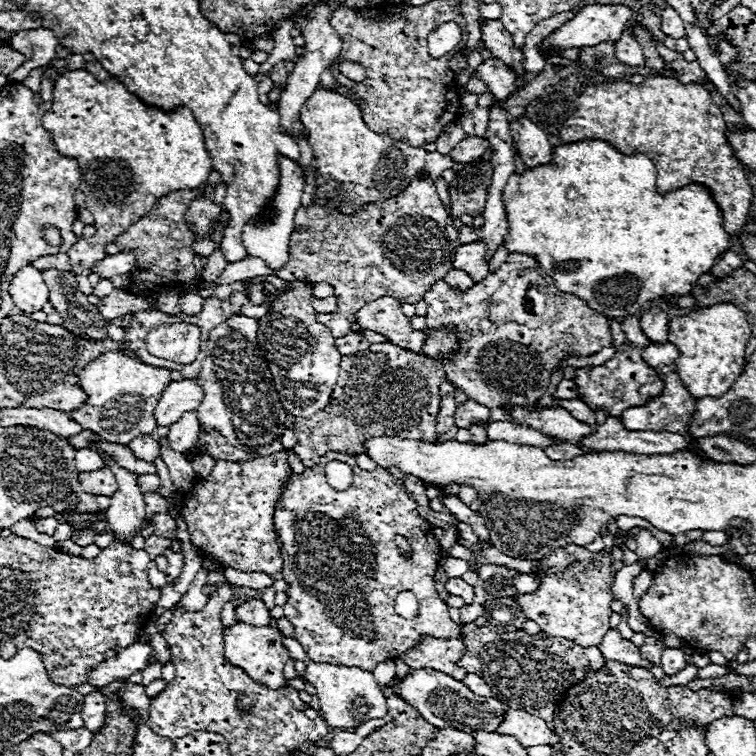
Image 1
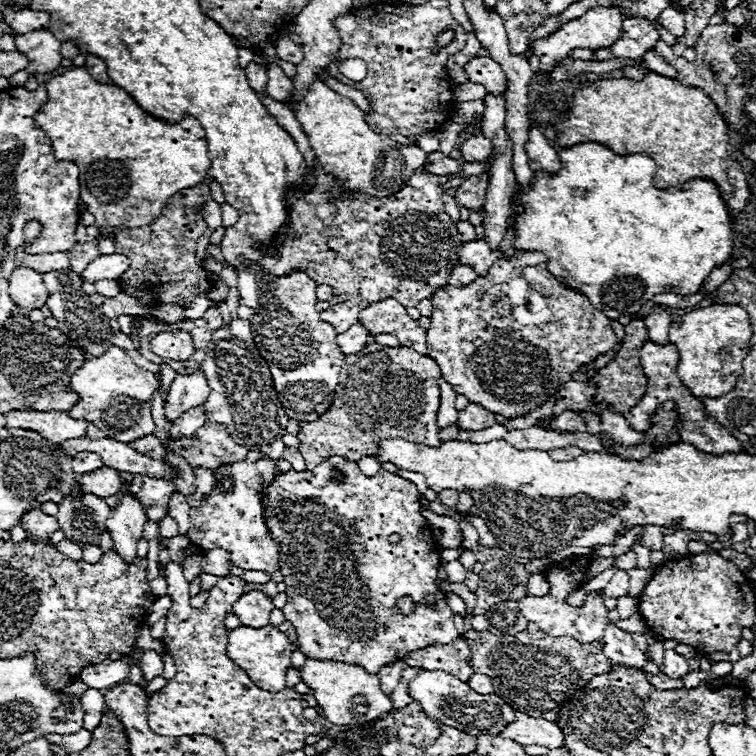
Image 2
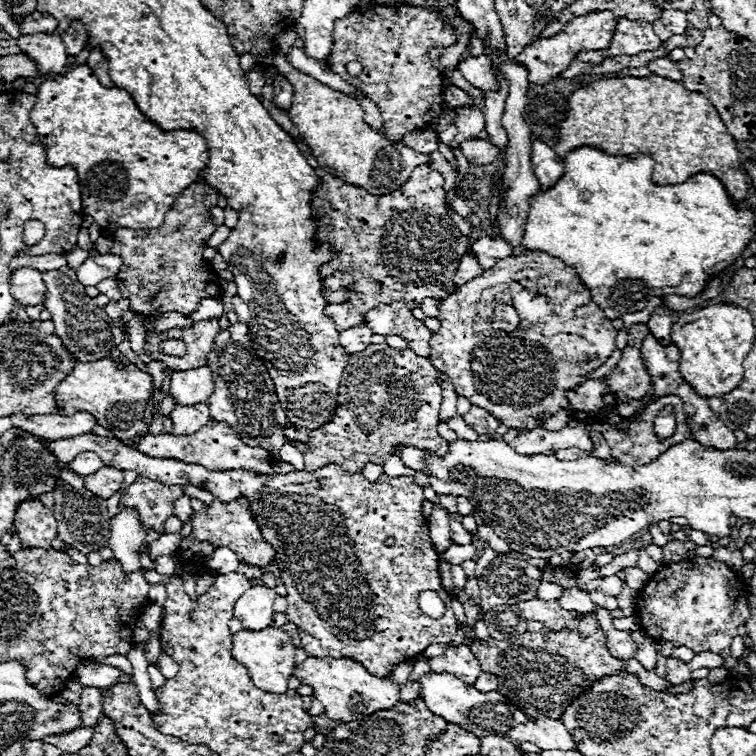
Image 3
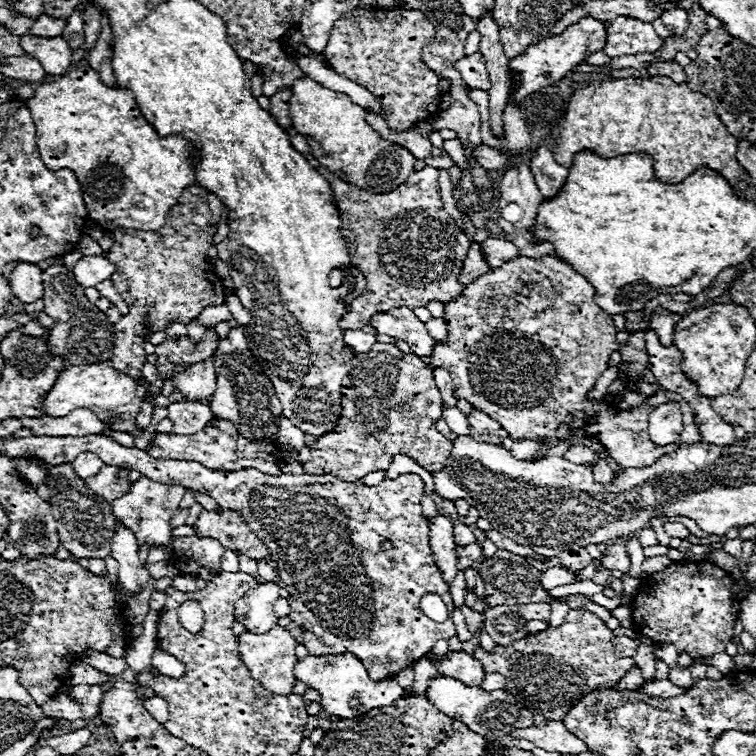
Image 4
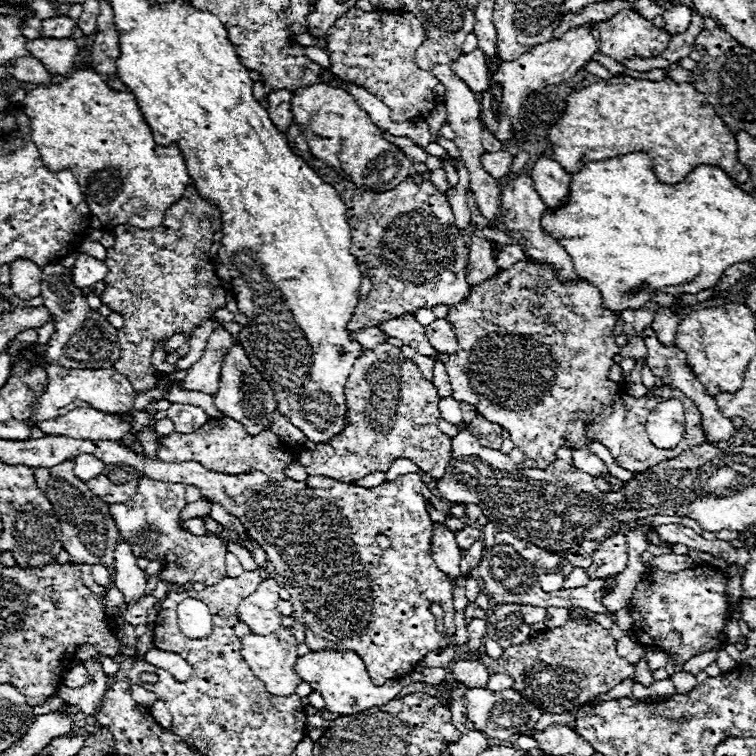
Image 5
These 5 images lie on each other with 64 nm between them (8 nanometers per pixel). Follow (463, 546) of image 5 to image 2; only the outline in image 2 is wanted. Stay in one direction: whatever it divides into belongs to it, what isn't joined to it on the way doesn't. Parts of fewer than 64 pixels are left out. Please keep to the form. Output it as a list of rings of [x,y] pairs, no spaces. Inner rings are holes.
[[[422,506],[420,514],[432,528],[440,528],[442,530],[442,538],[440,538],[440,548],[458,548],[462,544],[462,532],[458,522],[452,516],[438,516],[434,514],[430,508]]]

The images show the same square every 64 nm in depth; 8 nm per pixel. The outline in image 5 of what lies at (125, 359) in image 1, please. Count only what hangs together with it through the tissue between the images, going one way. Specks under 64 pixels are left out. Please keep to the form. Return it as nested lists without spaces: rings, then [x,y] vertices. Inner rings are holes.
[[[52,364],[48,366],[48,386],[42,392],[42,396],[38,398],[38,406],[34,410],[34,414],[30,416],[30,420],[26,422],[30,426],[30,422],[42,422],[42,420],[50,420],[50,418],[58,418],[62,414],[68,414],[74,408],[94,408],[100,410],[104,414],[124,414],[130,416],[134,410],[134,398],[138,396],[134,386],[130,384],[130,380],[120,374],[118,370],[110,368],[100,368],[100,370],[80,370],[80,368],[70,368],[66,370],[64,366]]]

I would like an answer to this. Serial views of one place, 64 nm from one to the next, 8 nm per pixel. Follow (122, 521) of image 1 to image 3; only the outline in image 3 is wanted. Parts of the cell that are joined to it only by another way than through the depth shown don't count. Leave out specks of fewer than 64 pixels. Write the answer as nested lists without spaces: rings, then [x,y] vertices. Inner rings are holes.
[[[124,508],[110,518],[110,548],[126,572],[140,568],[138,550],[144,538],[146,532],[142,528],[140,514],[134,508]]]

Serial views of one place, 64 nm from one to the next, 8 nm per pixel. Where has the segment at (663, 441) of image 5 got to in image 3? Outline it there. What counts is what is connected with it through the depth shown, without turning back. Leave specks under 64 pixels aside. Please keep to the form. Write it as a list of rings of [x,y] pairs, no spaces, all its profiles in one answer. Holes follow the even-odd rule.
[[[672,406],[664,408],[656,420],[654,420],[654,432],[660,436],[660,438],[668,438],[674,434],[674,428],[676,428],[676,418],[674,418],[674,410]]]

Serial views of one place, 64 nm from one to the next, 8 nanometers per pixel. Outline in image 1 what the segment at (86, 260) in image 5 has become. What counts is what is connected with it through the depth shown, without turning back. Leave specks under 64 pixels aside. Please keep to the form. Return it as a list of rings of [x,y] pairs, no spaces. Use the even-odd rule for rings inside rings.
[[[118,252],[114,256],[108,254],[104,262],[98,262],[98,266],[94,266],[94,272],[100,278],[112,278],[116,274],[130,274],[132,270],[136,270],[136,256],[128,252]]]

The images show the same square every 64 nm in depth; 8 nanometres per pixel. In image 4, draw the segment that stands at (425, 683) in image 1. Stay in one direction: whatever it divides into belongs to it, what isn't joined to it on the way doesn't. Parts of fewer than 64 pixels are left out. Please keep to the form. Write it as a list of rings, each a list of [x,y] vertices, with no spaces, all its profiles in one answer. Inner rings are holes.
[[[438,676],[428,682],[426,694],[424,694],[436,710],[444,712],[450,718],[460,718],[470,730],[476,734],[482,734],[484,738],[504,738],[510,734],[510,730],[516,730],[518,726],[532,726],[534,724],[534,714],[524,708],[518,700],[514,700],[508,692],[504,690],[494,690],[494,692],[484,692],[478,686],[466,686],[460,680],[454,680],[450,676]]]

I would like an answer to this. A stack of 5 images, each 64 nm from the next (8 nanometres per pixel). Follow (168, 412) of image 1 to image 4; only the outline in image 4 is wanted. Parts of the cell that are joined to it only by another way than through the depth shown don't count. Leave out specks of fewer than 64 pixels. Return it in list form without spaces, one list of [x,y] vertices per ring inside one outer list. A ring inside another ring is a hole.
[[[208,358],[198,366],[186,368],[182,374],[176,374],[172,382],[174,388],[186,398],[186,402],[198,402],[210,398],[216,390],[216,374],[212,358]]]

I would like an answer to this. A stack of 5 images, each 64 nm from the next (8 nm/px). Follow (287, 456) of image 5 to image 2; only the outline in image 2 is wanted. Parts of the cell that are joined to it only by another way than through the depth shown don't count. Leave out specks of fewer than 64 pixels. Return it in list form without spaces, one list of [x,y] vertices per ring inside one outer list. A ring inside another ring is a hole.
[[[206,422],[206,426],[202,426],[194,438],[170,440],[170,450],[186,458],[192,466],[204,466],[210,470],[216,470],[222,462],[256,462],[262,458],[262,452],[234,444],[226,428],[214,422]],[[142,436],[134,442],[130,442],[130,446],[134,446],[134,450],[146,454],[148,458],[162,458],[164,456],[164,444],[156,436]]]

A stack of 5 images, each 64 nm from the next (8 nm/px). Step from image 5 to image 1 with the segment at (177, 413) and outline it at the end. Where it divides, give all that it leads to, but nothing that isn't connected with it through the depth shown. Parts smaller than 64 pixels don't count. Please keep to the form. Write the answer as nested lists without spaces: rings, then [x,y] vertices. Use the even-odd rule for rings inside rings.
[[[194,412],[184,414],[178,422],[174,422],[174,426],[170,426],[168,432],[168,444],[174,452],[188,452],[192,448],[196,448],[198,444],[198,434],[200,434],[200,426],[198,426],[198,418]]]

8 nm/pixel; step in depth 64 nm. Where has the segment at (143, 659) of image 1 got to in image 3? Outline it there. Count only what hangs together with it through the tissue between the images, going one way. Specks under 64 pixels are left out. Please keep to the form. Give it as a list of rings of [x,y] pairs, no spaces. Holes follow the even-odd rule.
[[[84,662],[74,670],[72,682],[80,682],[82,686],[94,686],[94,688],[110,688],[118,682],[118,678],[124,672],[120,668],[108,666],[108,664],[94,664],[94,662]]]

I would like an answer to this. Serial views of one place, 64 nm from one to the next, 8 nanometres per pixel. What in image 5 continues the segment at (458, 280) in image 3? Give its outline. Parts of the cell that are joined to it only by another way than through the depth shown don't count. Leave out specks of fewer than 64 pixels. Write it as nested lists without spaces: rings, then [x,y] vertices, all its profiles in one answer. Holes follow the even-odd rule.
[[[490,240],[470,242],[470,254],[468,254],[466,270],[468,270],[466,282],[470,286],[490,278],[490,274],[496,274],[500,268],[494,262],[494,242],[490,242]]]

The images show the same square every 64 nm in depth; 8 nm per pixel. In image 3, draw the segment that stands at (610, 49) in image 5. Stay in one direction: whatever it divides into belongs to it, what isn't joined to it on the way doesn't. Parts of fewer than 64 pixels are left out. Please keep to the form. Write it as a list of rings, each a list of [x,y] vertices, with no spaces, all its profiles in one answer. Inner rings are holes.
[[[618,18],[616,34],[610,42],[608,56],[636,56],[646,50],[656,50],[660,44],[662,40],[656,36],[650,22]]]

